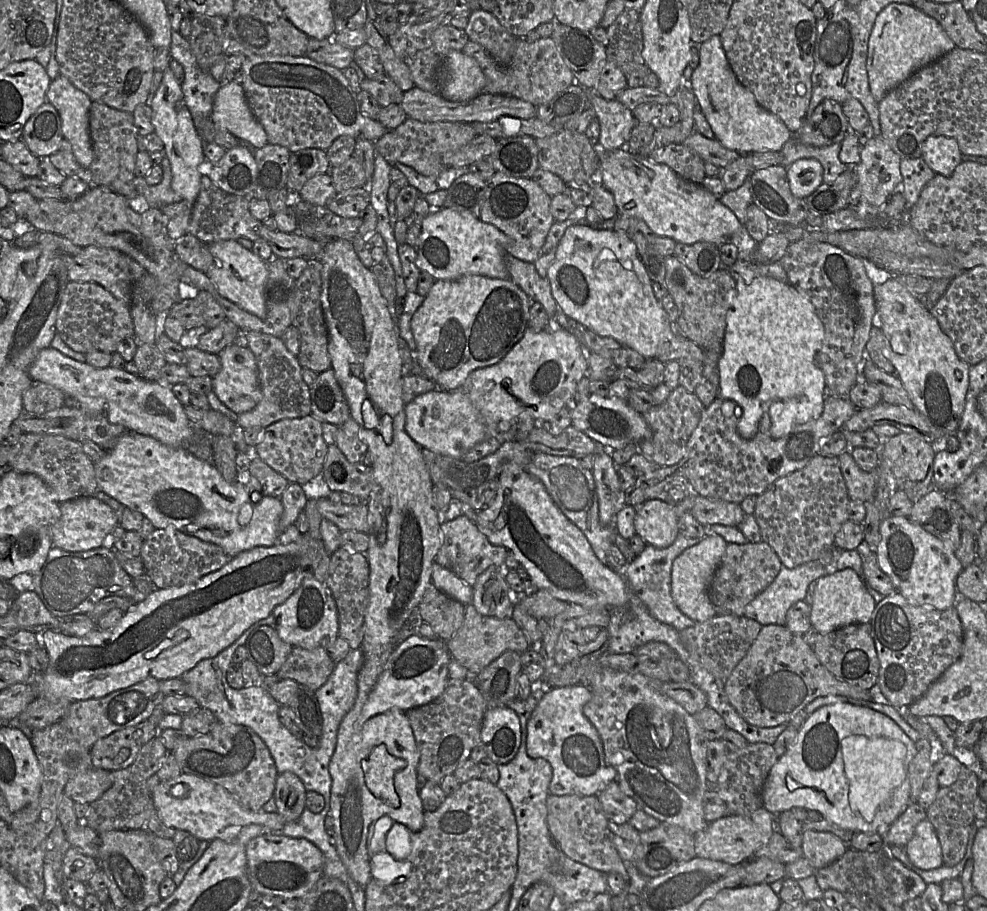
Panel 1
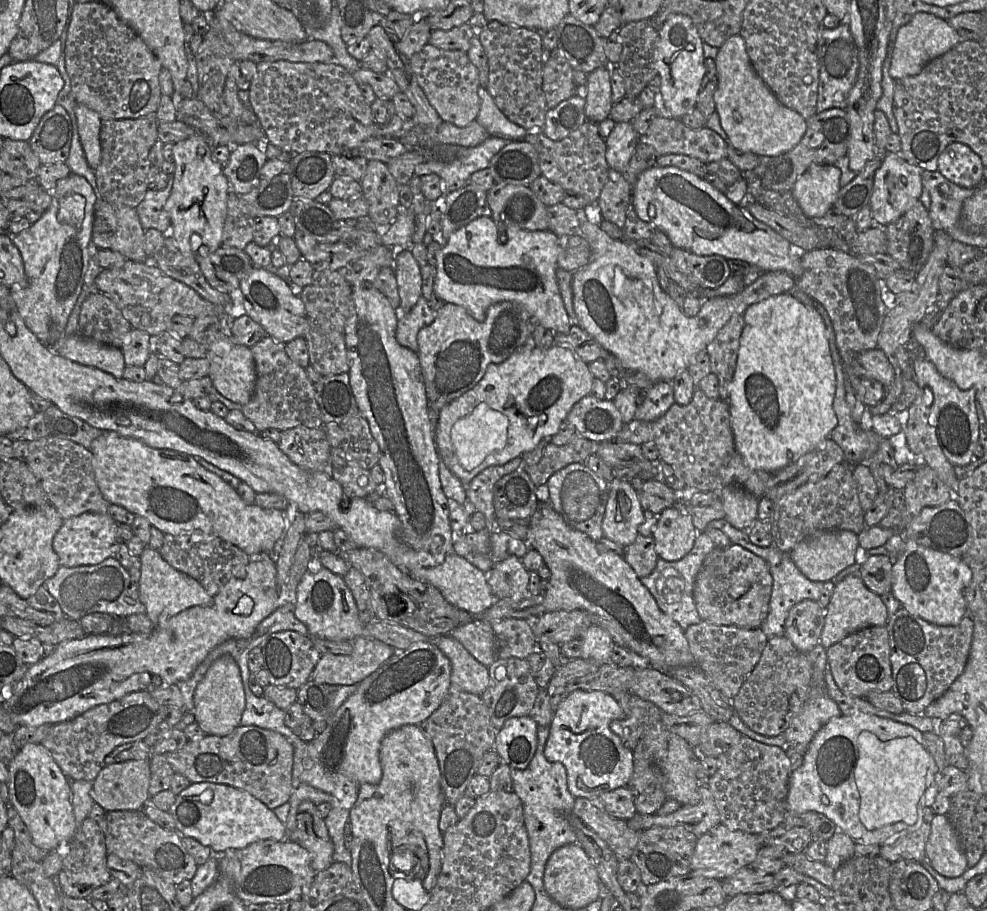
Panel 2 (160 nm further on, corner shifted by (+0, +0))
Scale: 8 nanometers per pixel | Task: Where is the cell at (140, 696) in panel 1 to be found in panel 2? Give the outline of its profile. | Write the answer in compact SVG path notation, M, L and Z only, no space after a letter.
M131 692L108 704L97 705L75 718L53 725L50 733L42 740L41 744L49 750L69 779L92 782L106 765L104 760L109 753L120 745L144 740L163 721L163 708L164 706L160 705L150 692Z

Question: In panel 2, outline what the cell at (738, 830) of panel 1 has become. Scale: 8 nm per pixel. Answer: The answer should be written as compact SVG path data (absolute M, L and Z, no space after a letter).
M722 823L697 839L691 862L691 871L720 881L733 876L755 860L763 845L763 835L732 830Z

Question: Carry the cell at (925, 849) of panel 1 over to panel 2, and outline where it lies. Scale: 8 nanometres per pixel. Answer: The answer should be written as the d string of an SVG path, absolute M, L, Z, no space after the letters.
M946 815L933 817L925 851L926 861L945 877L959 877L969 868L957 833Z

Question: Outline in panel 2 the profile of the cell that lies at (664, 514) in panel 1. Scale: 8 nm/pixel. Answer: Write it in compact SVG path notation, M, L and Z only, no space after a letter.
M676 507L664 509L659 515L652 537L659 558L678 561L693 548L698 531L688 514Z

